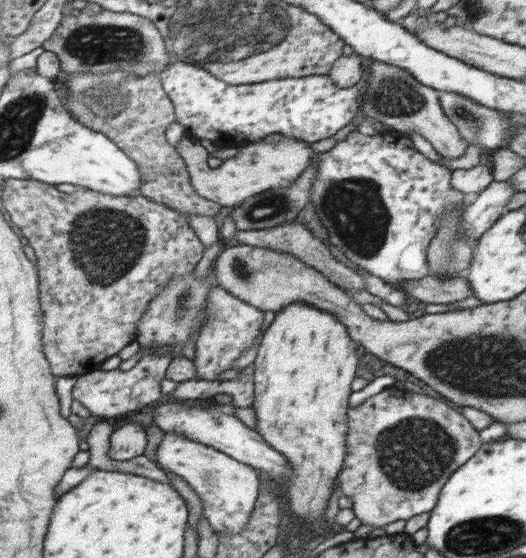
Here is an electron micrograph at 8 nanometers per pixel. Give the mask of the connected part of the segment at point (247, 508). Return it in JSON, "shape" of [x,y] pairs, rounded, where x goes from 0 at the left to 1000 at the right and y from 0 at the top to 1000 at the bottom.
{"shape":[[[316,776],[297,814],[297,824],[312,842],[319,842],[356,860],[356,867],[382,891],[388,921],[403,939],[413,961],[452,959],[466,950],[479,928],[481,903],[492,878],[489,849],[481,837],[439,821],[424,808],[367,787]]]}

